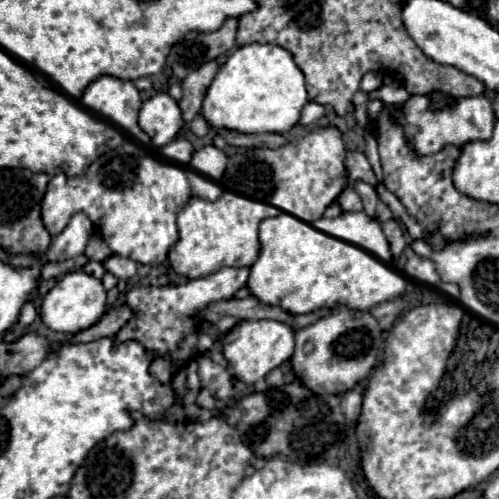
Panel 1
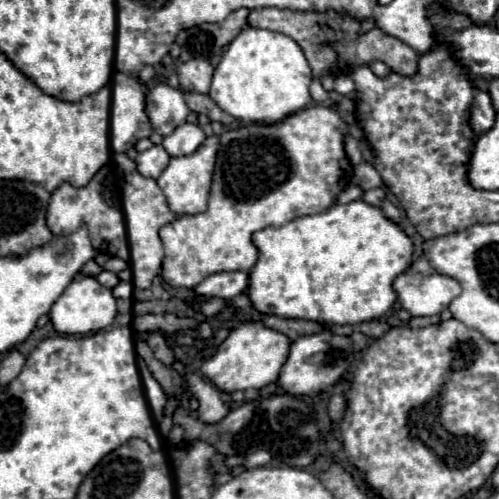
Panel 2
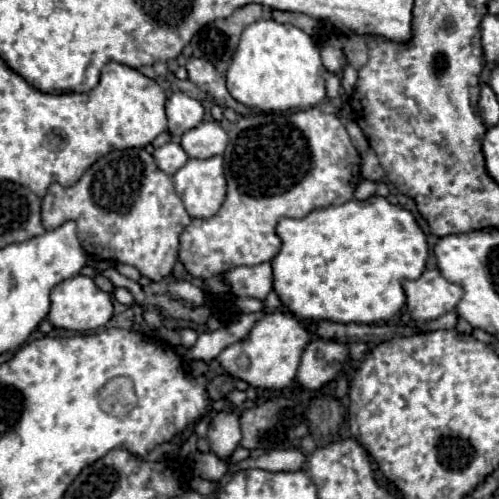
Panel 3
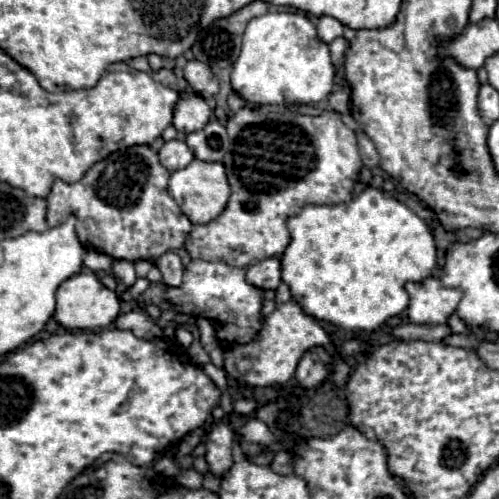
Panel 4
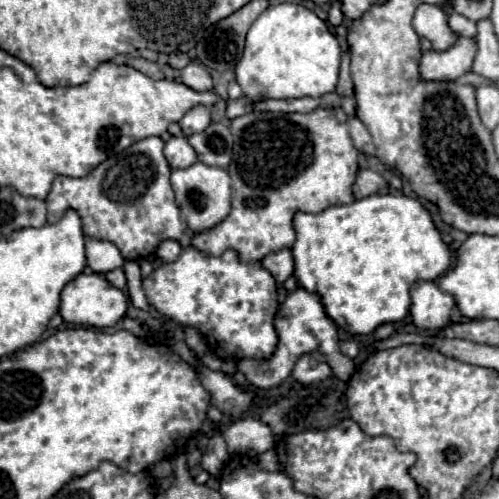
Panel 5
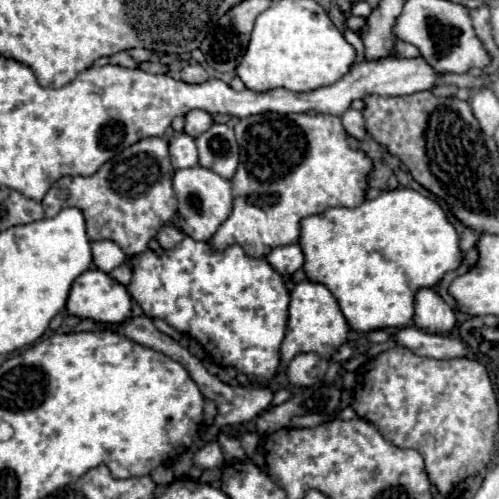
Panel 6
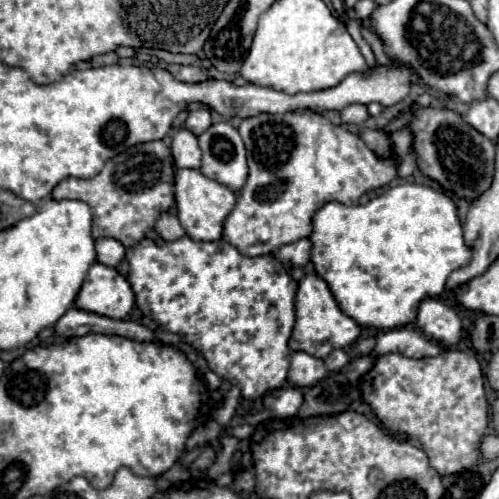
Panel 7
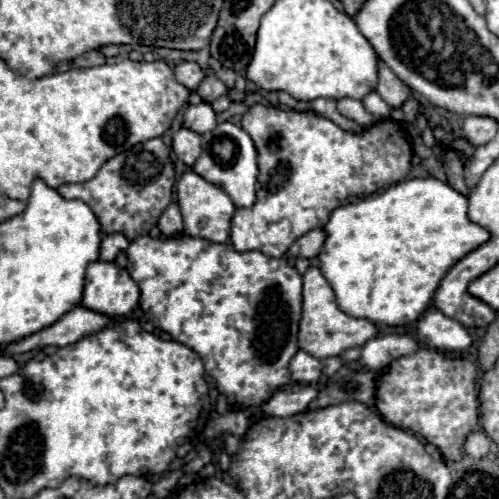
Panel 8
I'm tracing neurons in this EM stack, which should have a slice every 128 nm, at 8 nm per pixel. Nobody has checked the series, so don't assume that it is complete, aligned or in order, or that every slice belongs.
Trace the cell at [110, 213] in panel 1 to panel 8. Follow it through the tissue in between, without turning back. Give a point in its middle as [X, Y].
[131, 191]

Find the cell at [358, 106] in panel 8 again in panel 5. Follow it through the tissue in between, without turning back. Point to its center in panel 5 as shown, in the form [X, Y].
[363, 143]

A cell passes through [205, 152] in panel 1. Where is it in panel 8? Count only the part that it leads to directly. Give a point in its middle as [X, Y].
[207, 211]

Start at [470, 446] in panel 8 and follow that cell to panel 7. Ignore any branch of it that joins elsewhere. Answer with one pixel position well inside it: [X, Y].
[492, 446]

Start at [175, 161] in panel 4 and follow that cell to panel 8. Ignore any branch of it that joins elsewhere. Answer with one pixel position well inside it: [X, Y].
[186, 144]

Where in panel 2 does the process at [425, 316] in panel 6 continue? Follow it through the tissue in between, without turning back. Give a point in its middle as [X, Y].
[423, 293]

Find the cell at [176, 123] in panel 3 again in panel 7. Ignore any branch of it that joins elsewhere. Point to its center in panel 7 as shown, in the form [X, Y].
[199, 122]

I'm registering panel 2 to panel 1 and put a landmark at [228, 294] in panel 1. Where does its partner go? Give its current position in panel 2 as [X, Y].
[213, 304]

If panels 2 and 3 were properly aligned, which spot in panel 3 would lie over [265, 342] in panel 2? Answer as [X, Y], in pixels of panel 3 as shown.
[273, 341]

